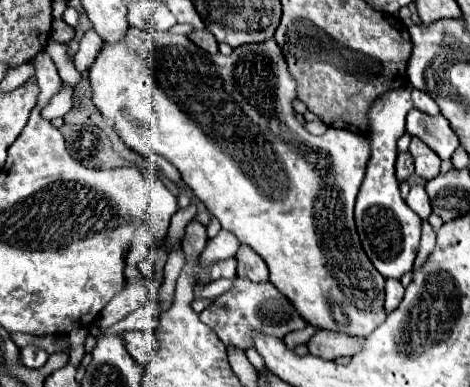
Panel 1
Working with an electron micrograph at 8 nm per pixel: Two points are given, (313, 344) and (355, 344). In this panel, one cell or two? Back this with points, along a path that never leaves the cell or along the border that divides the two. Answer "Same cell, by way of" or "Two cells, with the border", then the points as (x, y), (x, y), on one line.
Same cell, by way of (334, 343)

